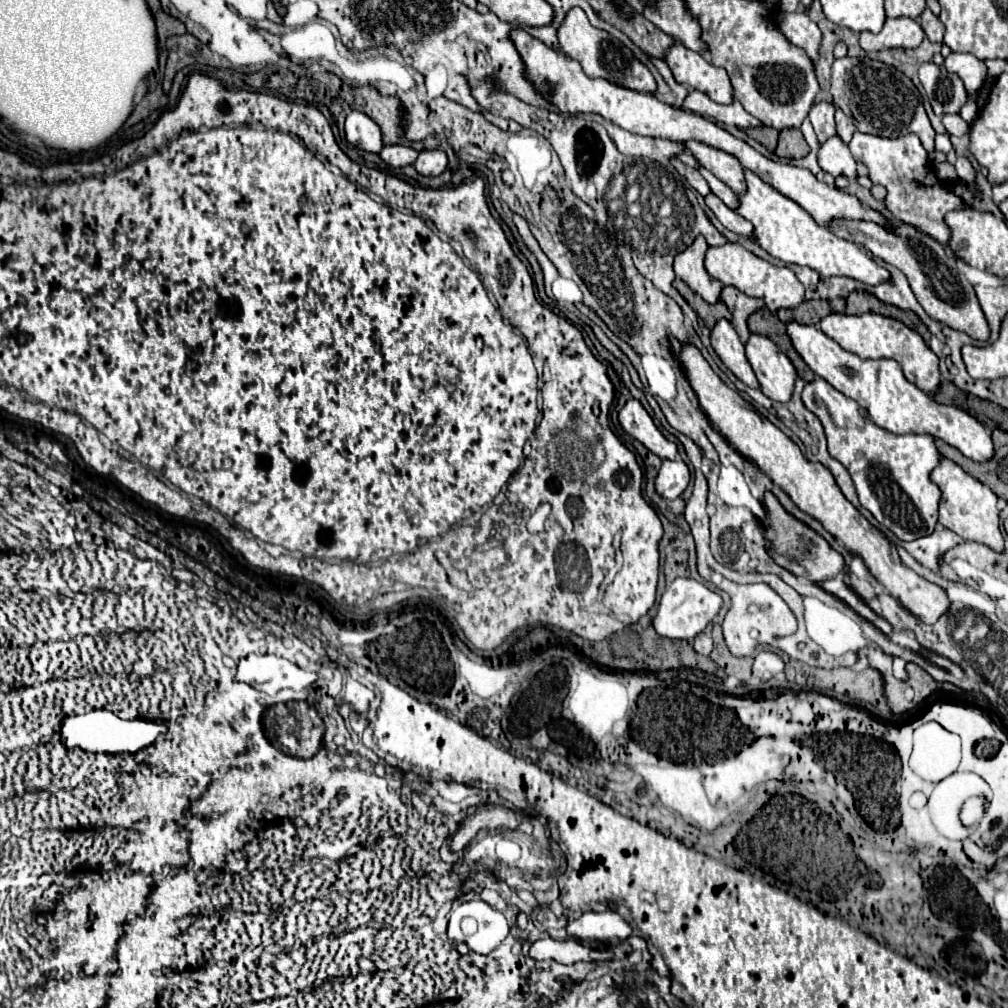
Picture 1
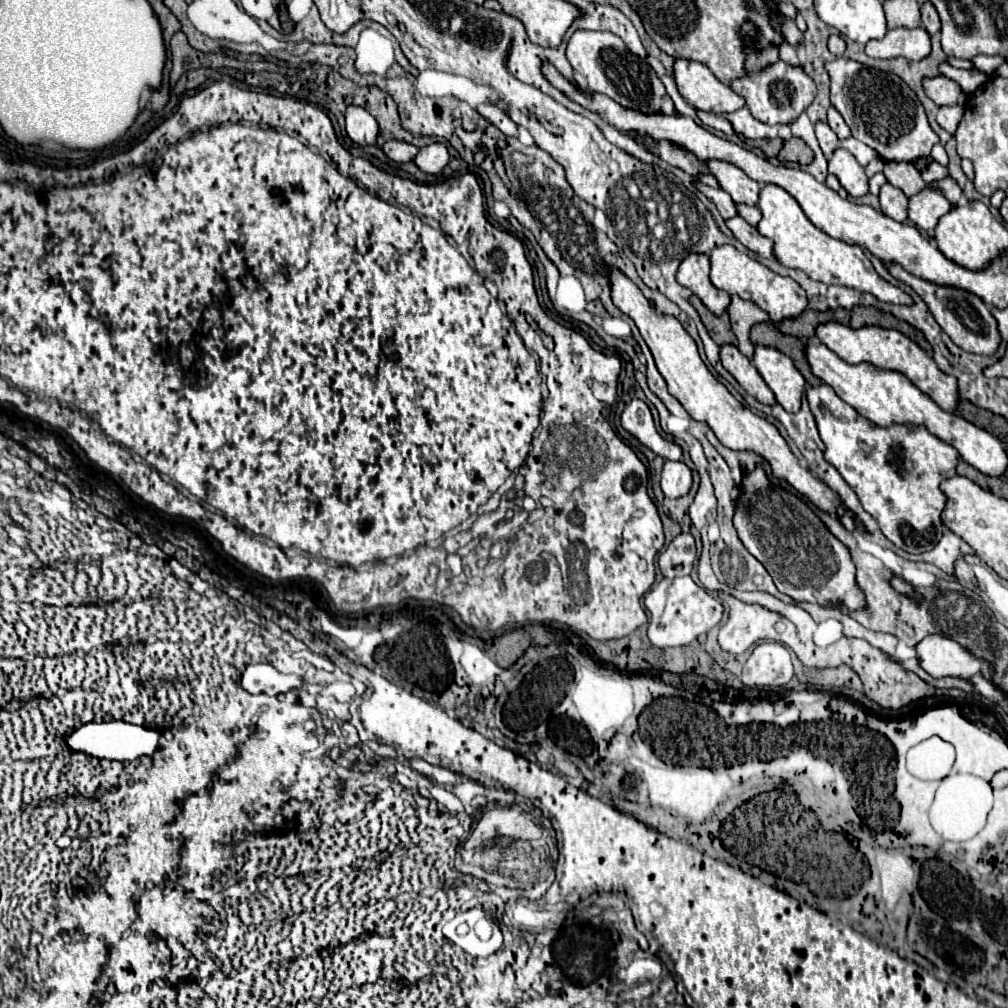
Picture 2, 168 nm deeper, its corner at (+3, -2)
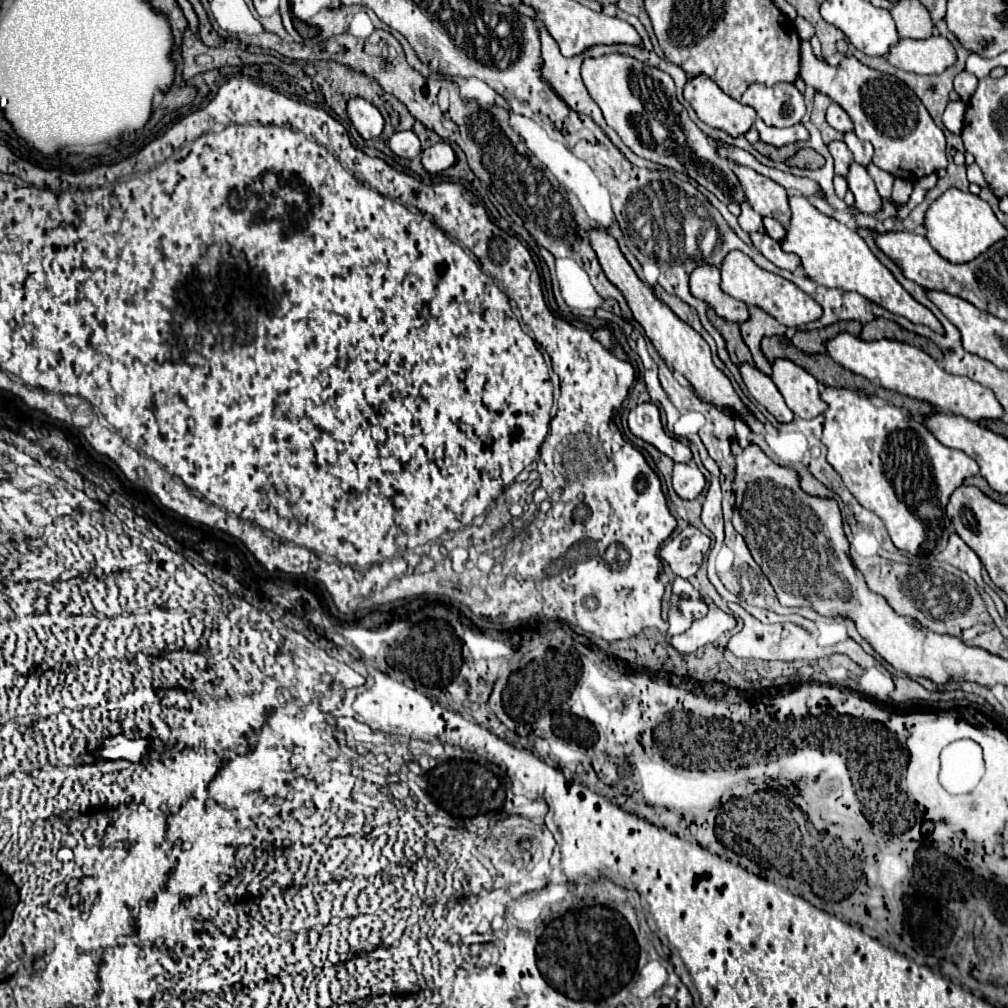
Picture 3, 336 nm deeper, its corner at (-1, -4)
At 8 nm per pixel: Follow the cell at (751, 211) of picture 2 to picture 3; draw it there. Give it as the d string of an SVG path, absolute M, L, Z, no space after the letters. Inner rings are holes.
M765 217L765 219L763 219L763 225L765 225L765 229L767 229L767 235L773 237L775 241L783 241L783 239L785 239L785 227L783 227L779 221Z

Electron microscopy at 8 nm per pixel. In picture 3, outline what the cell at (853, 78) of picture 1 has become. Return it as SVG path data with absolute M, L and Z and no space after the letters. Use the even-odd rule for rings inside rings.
M801 43L801 79L807 87L829 95L849 113L855 135L875 147L873 163L877 167L905 181L917 181L947 167L943 131L933 123L925 105L897 77L869 69L855 57L845 57L837 67L831 67L813 55L809 43Z

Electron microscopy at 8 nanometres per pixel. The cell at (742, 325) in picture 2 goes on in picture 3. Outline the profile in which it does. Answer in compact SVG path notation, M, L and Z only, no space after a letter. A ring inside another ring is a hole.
M749 307L749 313L751 313L751 319L745 321L745 325L741 325L743 341L747 343L753 359L755 359L755 367L759 371L763 371L765 375L771 375L771 363L761 353L761 339L773 337L773 335L785 335L787 327L781 325L775 317L771 317L763 309Z

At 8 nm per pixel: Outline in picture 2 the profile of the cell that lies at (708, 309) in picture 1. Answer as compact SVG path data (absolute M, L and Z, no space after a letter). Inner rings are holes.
M695 295L689 297L689 303L697 309L697 313L699 313L701 321L703 321L705 329L709 331L711 339L713 339L717 345L725 345L725 343L733 343L733 345L735 345L735 343L737 343L737 337L735 337L735 333L731 331L729 315L727 315L727 313L723 313L723 315L713 315Z

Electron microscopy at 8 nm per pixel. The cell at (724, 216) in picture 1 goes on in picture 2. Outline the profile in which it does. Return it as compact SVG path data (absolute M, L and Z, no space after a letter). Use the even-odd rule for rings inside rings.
M731 217L725 221L725 225L731 229L735 239L739 239L747 249L751 249L763 257L773 255L773 243L769 243L769 239L765 239L753 225L743 221L741 217Z

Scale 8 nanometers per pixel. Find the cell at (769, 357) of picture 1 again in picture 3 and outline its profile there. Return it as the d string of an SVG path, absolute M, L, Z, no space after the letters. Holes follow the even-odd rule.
M775 361L771 379L797 417L813 419L827 411L827 403L819 395L817 379L799 365L793 365L793 361Z

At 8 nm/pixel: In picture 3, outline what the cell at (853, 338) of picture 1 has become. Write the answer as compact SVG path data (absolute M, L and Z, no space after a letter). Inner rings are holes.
M839 333L835 339L827 343L827 353L837 361L841 367L847 371L861 375L869 379L875 385L881 385L885 389L897 391L901 395L921 399L937 407L939 411L949 411L961 417L967 417L971 421L981 421L981 419L1001 419L1003 417L1003 407L995 399L993 391L969 381L967 377L951 375L939 367L939 363L923 353L917 347L911 347L901 341L891 341L891 339L881 339L881 341L861 341L859 337L853 337L849 333Z

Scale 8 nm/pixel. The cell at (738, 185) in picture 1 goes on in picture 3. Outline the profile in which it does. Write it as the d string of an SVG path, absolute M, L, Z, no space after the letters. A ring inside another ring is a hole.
M733 163L731 169L739 177L741 187L745 189L747 203L757 213L761 213L763 217L773 217L783 225L789 225L789 219L791 219L789 195L779 183L775 183L773 179L763 177L761 173L757 173L749 167L743 167L743 165Z

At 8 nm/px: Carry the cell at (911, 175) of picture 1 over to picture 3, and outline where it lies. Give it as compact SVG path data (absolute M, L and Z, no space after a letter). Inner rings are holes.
M853 131L845 133L845 139L843 139L849 147L849 151L853 153L855 161L861 163L861 165L867 165L871 163L871 157L873 157L873 145L869 145L869 141L861 141Z

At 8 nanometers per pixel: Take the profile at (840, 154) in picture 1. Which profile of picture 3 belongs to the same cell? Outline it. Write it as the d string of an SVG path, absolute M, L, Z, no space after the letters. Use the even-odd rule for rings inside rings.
M853 163L849 169L849 177L847 177L849 189L855 195L855 207L865 213L865 215L873 215L881 211L881 197L875 189L875 183L871 179L871 175L867 173L867 169L859 163Z

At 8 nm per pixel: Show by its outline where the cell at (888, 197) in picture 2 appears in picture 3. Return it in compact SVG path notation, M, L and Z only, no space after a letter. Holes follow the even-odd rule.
M895 179L895 185L893 185L893 201L895 203L905 203L909 199L911 191L913 191L913 183L911 181Z

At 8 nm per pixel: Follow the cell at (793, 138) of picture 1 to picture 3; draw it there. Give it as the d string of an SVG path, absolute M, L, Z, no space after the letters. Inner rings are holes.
M799 149L791 159L785 161L789 167L801 167L801 169L819 169L825 165L825 159L813 151L813 149Z

